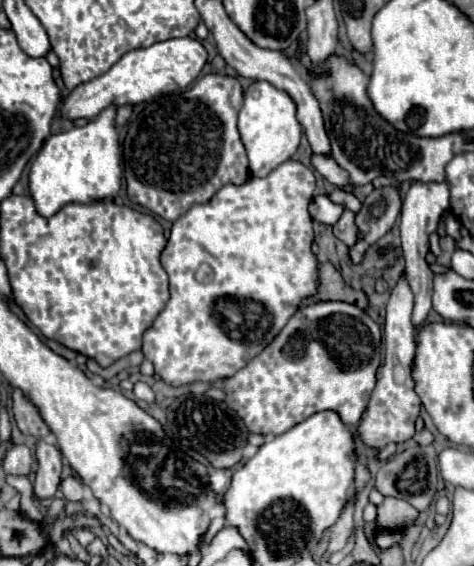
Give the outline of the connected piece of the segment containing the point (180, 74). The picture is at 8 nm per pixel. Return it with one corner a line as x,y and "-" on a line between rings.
181,37
181,39
167,39
153,43
151,47
141,47
125,53
107,73
101,77
95,77
89,83
83,83
71,91
71,95
63,101
61,113
67,119
97,117
105,107
111,103
119,105
137,105
147,99
153,99
157,95
165,95
187,89
203,71
205,63
209,59
207,49
193,37

